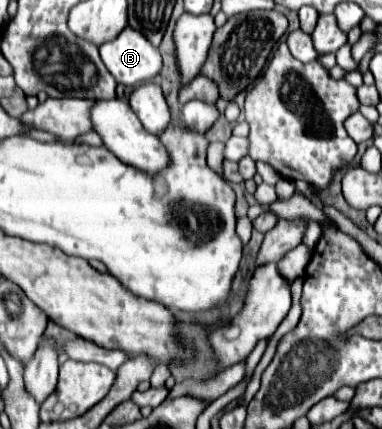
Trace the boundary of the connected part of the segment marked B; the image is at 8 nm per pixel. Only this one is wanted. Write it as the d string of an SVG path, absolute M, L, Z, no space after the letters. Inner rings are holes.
M124 28L112 42L100 46L100 56L118 84L138 86L152 80L162 70L162 56L144 34Z

